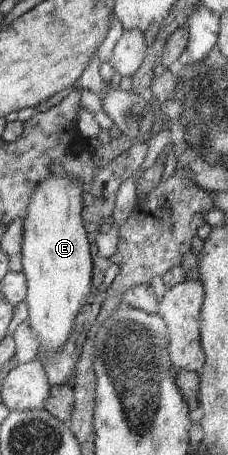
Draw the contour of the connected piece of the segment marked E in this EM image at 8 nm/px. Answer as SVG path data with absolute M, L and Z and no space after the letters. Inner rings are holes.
M57 174L41 180L32 191L27 204L27 213L23 219L23 243L21 243L22 272L27 278L27 295L25 303L28 305L28 320L35 335L38 335L40 349L46 352L58 350L67 341L72 332L72 325L80 309L91 303L91 278L93 262L89 246L91 235L85 230L81 222L81 211L87 202L81 191L81 186L75 180Z

